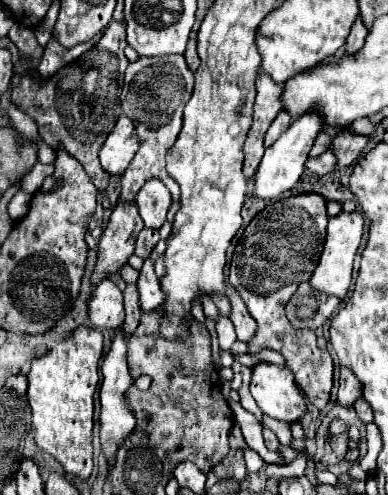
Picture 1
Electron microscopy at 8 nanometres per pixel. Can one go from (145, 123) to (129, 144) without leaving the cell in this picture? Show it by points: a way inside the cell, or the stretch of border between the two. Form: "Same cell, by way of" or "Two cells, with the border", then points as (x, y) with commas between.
Two cells, with the border (121, 175), (124, 174), (141, 146), (141, 138), (136, 132), (134, 122), (128, 116), (122, 114)

